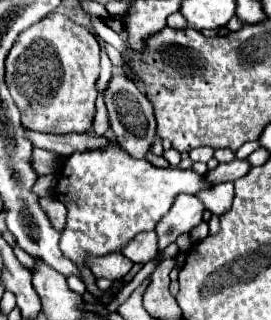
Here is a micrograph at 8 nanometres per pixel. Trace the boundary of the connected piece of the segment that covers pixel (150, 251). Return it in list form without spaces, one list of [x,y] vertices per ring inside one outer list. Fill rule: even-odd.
[[[141,232],[137,234],[123,250],[123,256],[127,256],[131,262],[135,264],[145,264],[149,260],[153,260],[153,256],[157,254],[157,234],[155,232]]]

